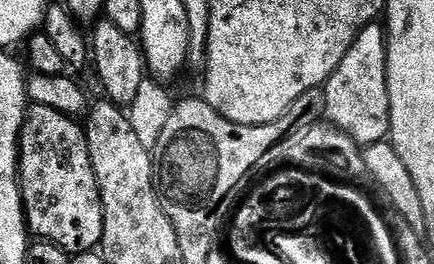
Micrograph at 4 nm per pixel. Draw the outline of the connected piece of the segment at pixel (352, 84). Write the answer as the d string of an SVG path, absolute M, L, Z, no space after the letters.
M380 22L369 23L359 33L355 45L343 57L339 69L325 82L325 119L332 126L347 133L358 145L382 142L389 133L389 90L387 89L387 41L386 28Z

